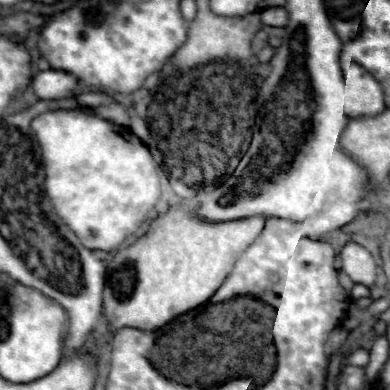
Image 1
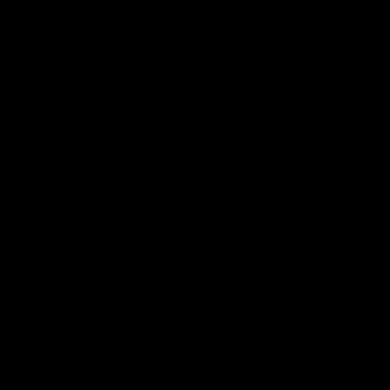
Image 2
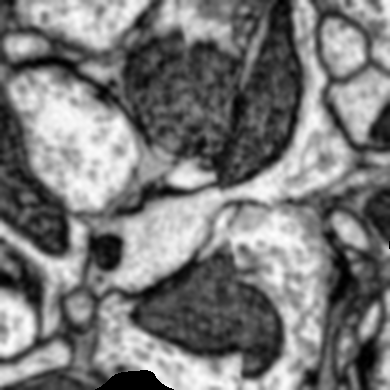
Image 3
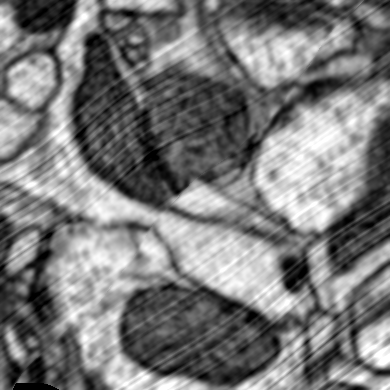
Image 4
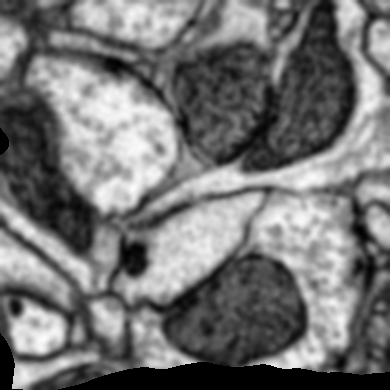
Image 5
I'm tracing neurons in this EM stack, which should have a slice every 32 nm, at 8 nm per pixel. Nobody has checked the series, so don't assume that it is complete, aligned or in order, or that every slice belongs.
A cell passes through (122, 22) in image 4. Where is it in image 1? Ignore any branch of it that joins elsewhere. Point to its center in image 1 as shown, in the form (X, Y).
(276, 16)

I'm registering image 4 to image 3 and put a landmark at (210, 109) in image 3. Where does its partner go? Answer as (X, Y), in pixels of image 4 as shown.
(170, 118)

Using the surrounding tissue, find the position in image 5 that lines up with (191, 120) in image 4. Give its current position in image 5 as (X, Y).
(225, 91)

